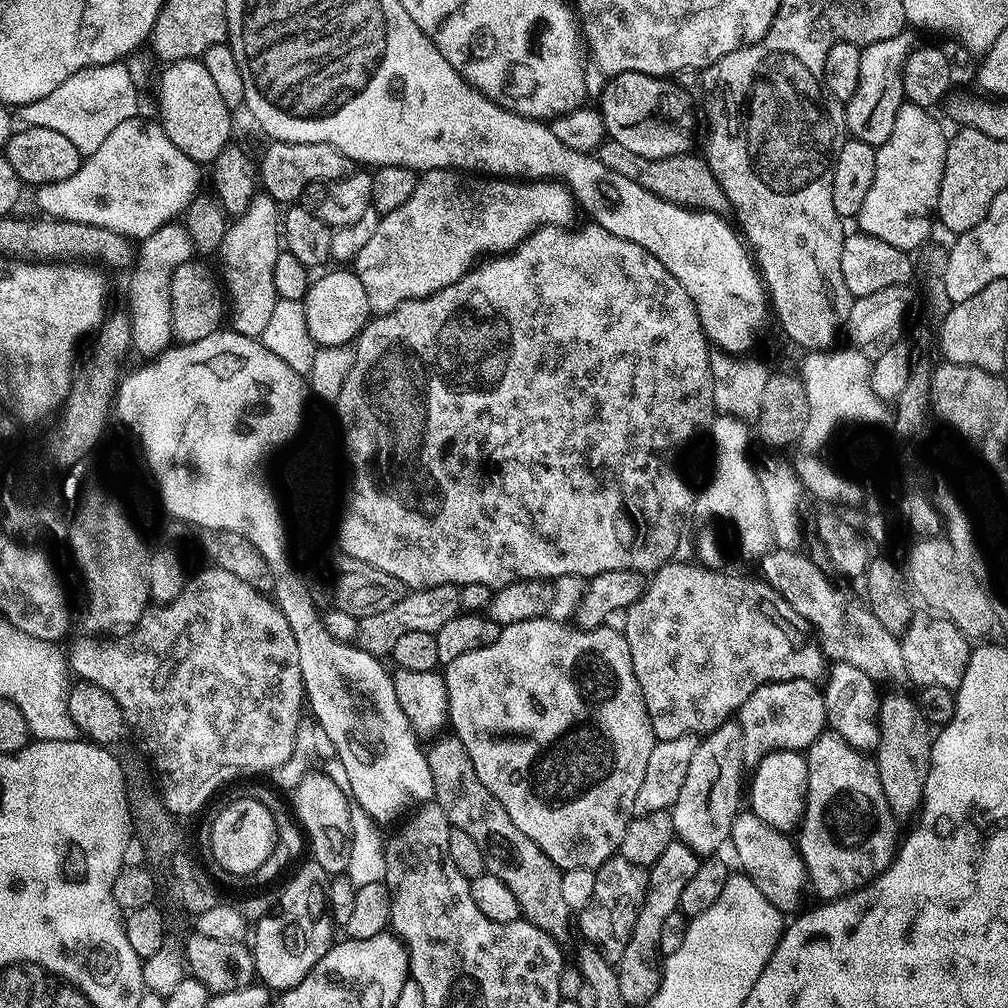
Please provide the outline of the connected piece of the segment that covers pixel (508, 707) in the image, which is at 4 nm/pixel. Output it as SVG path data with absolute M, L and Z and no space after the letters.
M547 618L514 622L503 625L498 638L490 642L490 646L482 646L482 650L470 650L470 654L462 654L462 658L454 658L454 662L450 662L443 669L442 675L446 682L451 731L462 742L466 754L470 754L470 762L474 762L474 771L478 773L478 778L482 778L482 786L486 786L486 790L490 790L490 794L494 794L494 798L502 802L506 814L510 814L510 822L514 822L514 826L518 826L518 830L522 830L526 838L534 841L546 854L546 858L550 858L550 862L557 864L561 870L565 868L595 870L602 866L602 862L617 855L622 834L626 834L626 826L633 818L634 797L642 786L650 750L654 750L657 741L650 726L638 678L634 678L634 662L630 658L630 646L626 646L623 632L607 626L578 628Z

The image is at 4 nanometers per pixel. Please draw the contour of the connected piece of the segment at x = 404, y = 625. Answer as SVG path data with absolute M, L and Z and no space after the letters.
M443 584L433 588L418 588L409 591L390 610L382 610L378 614L359 617L356 626L355 643L362 650L377 658L387 657L394 650L394 642L402 638L402 634L410 634L410 630L426 630L435 634L450 622L450 618L460 615L460 588L455 584Z

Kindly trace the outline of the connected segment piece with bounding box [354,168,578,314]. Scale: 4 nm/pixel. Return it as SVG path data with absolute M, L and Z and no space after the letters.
M429 168L419 173L413 193L406 202L402 202L402 206L398 206L398 210L390 210L380 216L378 230L374 230L370 242L358 250L354 271L362 280L371 311L376 314L393 312L402 302L424 300L458 282L472 271L481 258L511 253L529 234L537 232L545 224L571 225L576 212L578 216L578 205L571 192L563 183L552 178L521 182L516 178L465 174L455 168Z

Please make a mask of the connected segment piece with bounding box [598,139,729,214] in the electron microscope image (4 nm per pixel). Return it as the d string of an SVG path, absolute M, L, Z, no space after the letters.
M605 139L598 149L598 158L606 170L614 170L614 174L622 174L622 178L630 178L630 182L638 182L650 194L662 198L671 204L687 206L692 210L723 213L729 207L728 200L724 197L722 186L714 178L707 163L700 154L685 154L671 156L670 158L642 158L638 154L626 150L626 146L619 142Z

